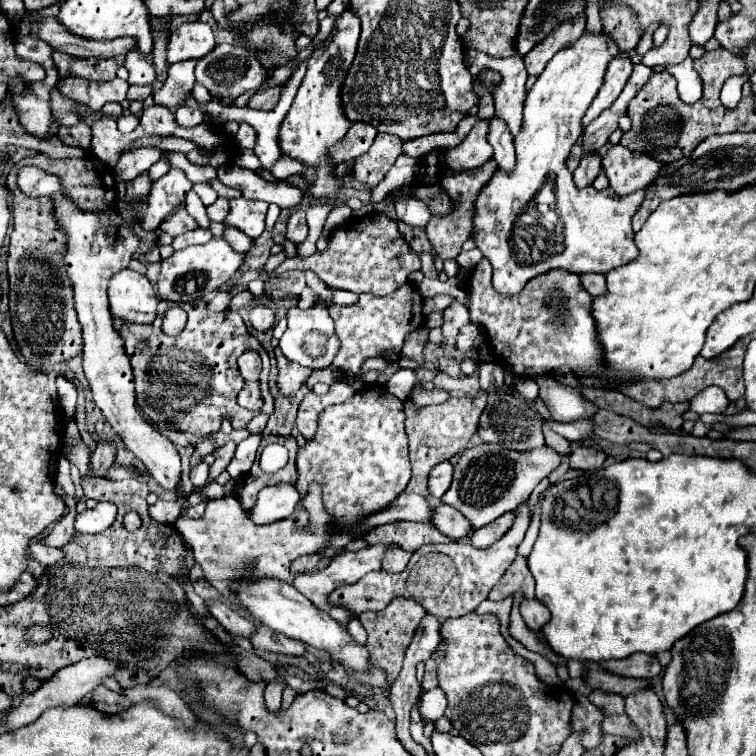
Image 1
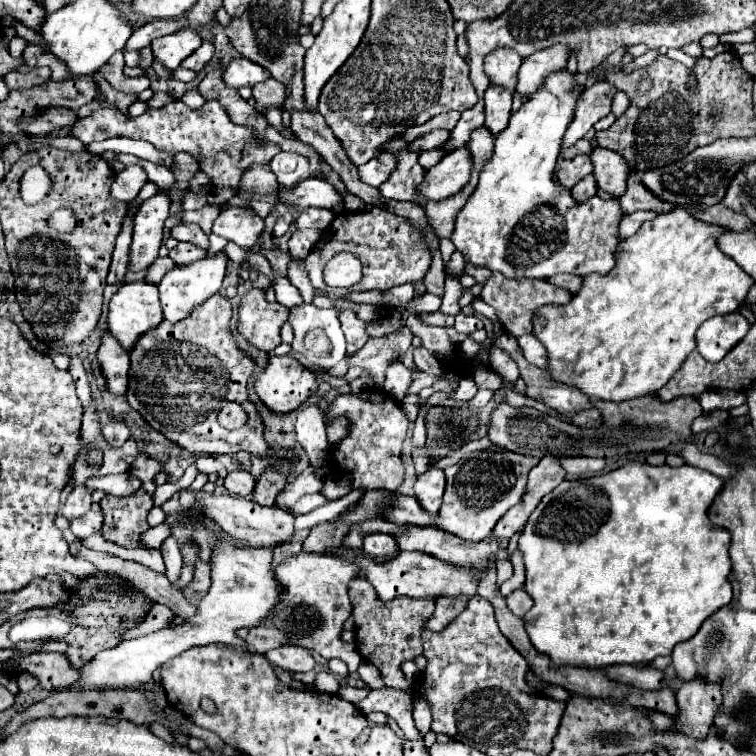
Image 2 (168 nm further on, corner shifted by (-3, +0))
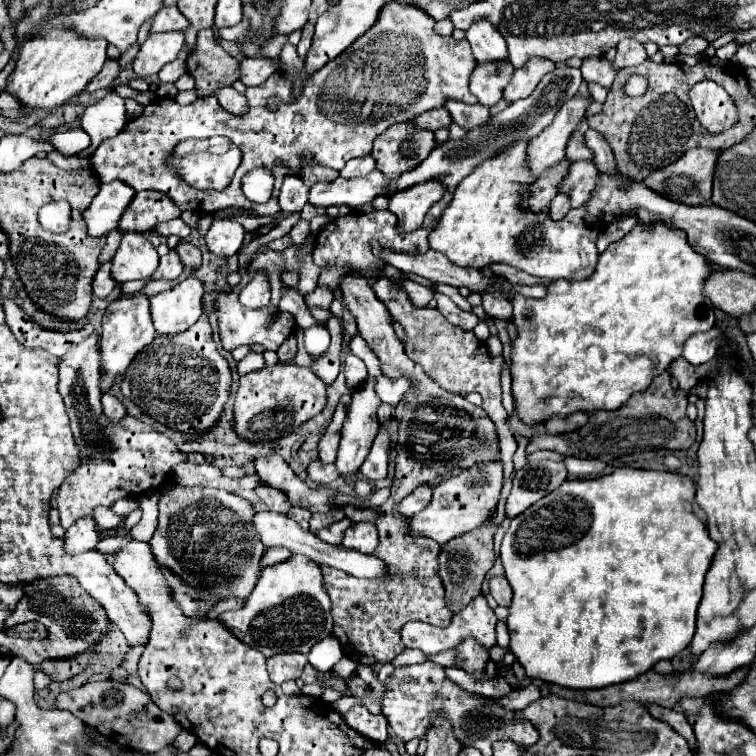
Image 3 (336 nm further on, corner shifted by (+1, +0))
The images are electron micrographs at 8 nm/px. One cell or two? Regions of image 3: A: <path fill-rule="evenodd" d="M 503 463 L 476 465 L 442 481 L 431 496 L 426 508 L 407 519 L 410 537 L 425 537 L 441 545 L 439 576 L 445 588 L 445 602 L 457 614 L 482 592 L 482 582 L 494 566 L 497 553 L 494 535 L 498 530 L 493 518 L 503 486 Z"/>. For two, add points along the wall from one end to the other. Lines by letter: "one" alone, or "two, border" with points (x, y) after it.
A: two, border (492, 515), (490, 514), (477, 527), (455, 535), (441, 545)

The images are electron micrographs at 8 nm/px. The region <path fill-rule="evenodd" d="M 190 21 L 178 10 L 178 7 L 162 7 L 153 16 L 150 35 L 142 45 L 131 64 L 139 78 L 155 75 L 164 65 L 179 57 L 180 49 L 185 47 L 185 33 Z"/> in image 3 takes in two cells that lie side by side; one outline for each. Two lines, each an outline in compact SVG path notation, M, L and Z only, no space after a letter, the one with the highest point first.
M162 7L158 14L153 16L150 32L185 31L190 26L190 21L178 10L178 7Z
M152 32L139 47L131 68L136 76L144 79L157 74L164 65L179 57L180 49L185 47L185 33Z

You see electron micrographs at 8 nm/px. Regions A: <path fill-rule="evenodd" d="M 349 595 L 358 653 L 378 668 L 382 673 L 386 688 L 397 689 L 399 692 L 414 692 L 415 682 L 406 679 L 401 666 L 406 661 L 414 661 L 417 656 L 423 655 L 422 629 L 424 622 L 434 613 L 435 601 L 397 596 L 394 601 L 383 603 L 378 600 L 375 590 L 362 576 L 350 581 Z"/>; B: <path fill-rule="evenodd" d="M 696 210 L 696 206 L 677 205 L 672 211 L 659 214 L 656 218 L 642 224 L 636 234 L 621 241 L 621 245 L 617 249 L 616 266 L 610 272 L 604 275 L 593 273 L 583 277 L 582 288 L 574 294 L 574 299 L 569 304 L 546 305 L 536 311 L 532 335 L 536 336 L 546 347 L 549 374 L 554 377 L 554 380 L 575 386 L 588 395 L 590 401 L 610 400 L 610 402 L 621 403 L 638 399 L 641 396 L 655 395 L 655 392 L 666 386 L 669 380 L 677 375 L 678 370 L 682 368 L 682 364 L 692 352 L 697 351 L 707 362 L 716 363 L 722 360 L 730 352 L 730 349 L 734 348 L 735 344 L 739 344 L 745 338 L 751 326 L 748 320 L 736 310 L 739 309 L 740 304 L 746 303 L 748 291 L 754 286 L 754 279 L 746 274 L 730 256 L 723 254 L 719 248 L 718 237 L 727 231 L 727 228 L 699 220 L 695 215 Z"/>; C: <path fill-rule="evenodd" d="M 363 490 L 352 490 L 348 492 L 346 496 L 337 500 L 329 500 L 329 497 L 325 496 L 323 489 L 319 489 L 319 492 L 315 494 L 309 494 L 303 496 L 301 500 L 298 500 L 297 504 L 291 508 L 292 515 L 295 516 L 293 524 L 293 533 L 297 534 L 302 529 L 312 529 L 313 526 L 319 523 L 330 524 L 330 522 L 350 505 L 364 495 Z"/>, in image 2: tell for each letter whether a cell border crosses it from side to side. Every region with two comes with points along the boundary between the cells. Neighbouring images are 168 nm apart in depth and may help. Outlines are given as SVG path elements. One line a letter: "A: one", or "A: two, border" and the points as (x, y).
A: one
B: two, border (735, 311), (716, 314), (706, 319), (697, 328), (695, 332), (697, 350)
C: two, border (330, 501), (312, 509), (295, 517)

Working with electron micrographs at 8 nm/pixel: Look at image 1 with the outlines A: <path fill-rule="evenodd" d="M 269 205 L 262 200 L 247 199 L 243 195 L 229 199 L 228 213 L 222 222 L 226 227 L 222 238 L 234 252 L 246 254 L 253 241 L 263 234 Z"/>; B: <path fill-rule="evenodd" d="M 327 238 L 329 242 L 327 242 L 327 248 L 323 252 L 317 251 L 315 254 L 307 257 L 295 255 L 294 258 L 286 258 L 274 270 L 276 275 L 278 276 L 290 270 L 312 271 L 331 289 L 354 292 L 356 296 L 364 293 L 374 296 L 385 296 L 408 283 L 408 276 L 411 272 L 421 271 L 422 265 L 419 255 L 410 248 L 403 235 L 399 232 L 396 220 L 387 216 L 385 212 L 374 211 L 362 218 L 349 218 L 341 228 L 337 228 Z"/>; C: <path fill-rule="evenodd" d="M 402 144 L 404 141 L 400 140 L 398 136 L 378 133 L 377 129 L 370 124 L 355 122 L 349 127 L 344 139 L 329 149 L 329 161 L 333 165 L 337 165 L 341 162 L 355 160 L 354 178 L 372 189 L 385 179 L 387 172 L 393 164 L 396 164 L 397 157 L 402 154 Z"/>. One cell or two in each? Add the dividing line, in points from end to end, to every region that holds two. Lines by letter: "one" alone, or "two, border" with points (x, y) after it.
A: two, border (226, 228), (234, 227), (253, 240)
B: one
C: two, border (377, 132), (368, 149), (354, 159)

